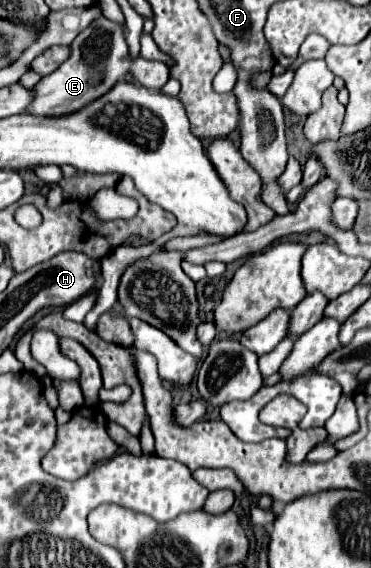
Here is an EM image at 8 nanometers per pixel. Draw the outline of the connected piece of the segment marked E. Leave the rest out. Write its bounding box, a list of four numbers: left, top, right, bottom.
[25,16,169,118]

